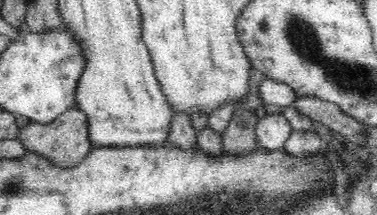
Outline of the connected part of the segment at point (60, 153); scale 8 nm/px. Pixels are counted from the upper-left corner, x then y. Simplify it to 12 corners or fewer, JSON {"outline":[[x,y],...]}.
{"outline":[[75,106],[51,124],[31,121],[18,140],[58,168],[92,151],[85,113]]}

